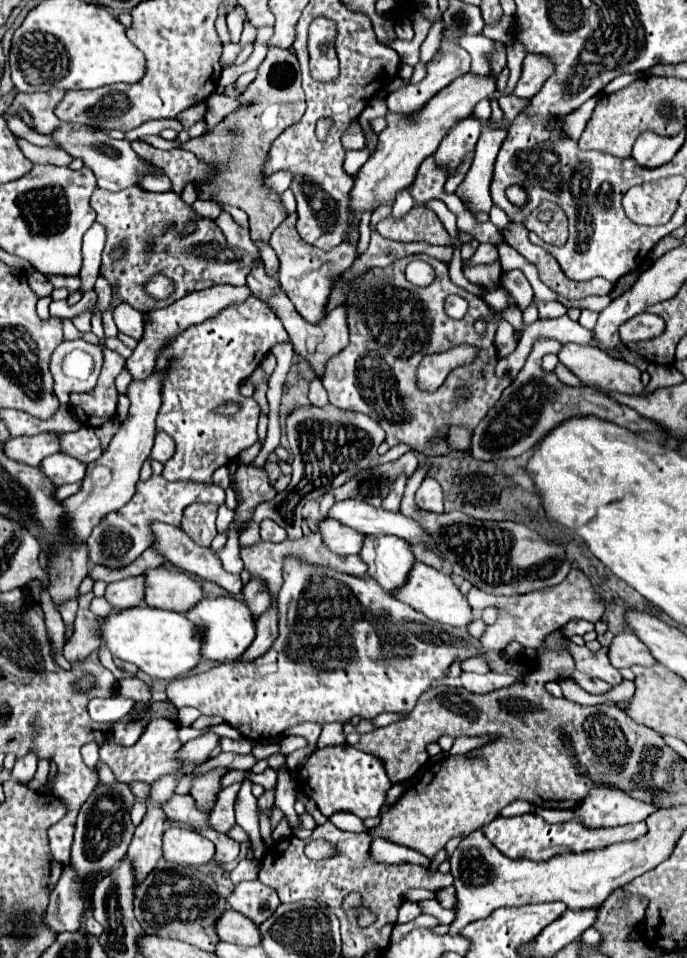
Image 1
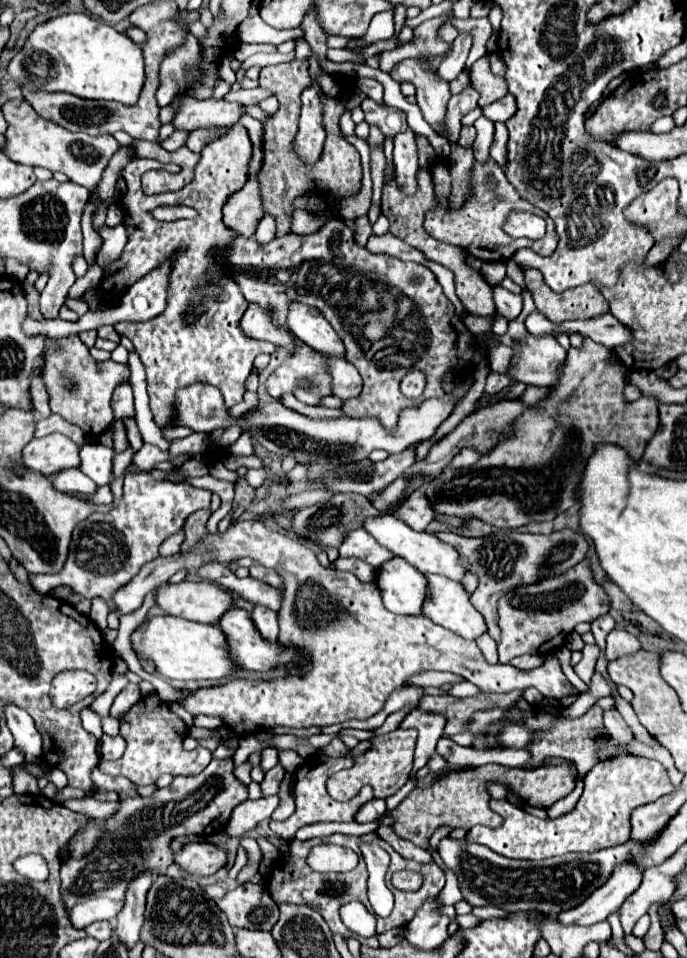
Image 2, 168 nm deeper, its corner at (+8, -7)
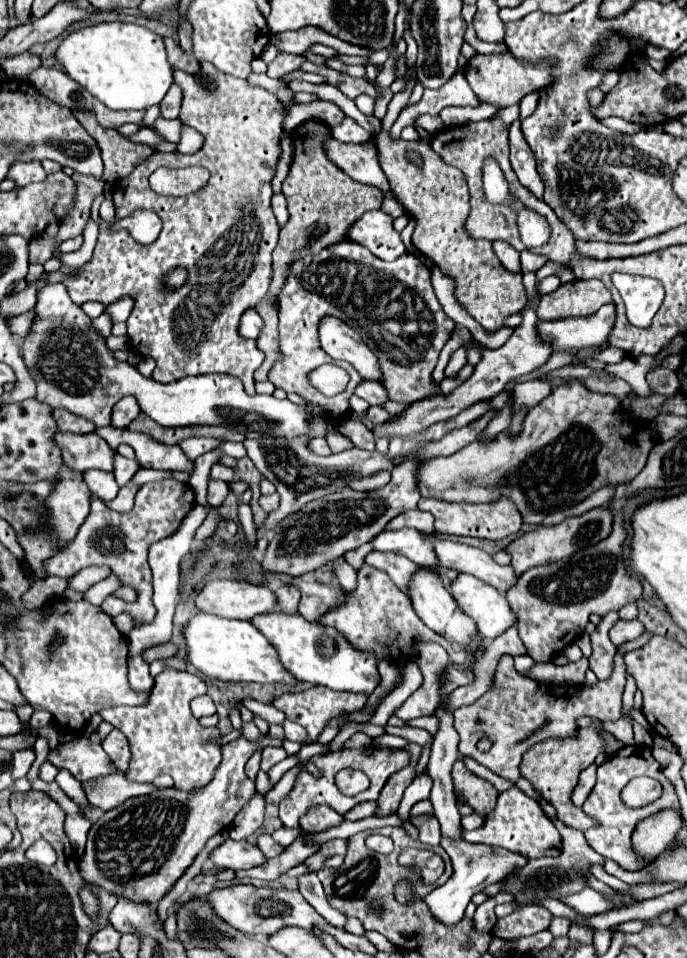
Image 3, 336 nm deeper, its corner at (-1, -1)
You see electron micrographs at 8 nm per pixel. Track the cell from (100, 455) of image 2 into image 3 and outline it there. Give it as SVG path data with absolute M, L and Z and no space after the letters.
M114 452L114 470L112 470L112 474L114 474L114 478L116 478L116 482L120 486L124 486L132 478L132 474L136 470L138 470L138 462L136 460L128 460L122 454Z

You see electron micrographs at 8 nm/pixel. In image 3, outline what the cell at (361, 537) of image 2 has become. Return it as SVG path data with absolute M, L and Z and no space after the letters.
M400 528L400 530L382 530L370 544L380 552L394 552L410 558L418 566L436 566L436 556L432 554L432 544L428 544L418 530Z

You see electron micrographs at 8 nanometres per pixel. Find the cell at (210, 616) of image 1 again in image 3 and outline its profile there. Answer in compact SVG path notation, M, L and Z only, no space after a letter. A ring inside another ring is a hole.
M278 610L254 616L252 624L276 648L278 660L288 672L292 672L296 680L304 680L310 684L322 684L332 690L348 690L348 692L364 692L364 694L372 694L372 690L380 682L380 676L376 670L376 658L368 656L368 652L356 652L354 648L350 648L350 644L344 642L344 636L340 636L334 628L320 628L318 624L304 620L300 614L288 616ZM322 636L330 636L334 640L336 650L332 656L320 654Z

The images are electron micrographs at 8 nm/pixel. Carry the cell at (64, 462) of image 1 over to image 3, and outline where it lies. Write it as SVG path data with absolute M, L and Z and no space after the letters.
M88 470L82 474L84 482L88 486L88 490L100 498L100 500L114 500L120 486L116 484L112 472L104 472L104 470Z

